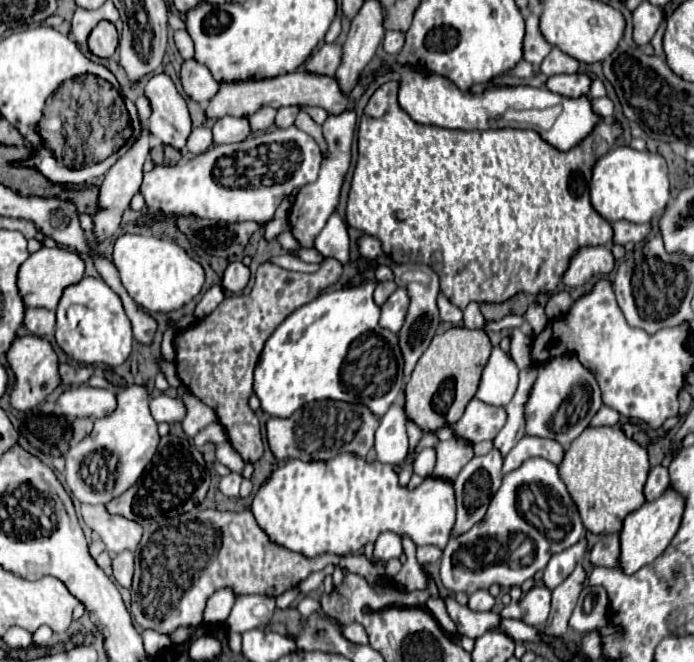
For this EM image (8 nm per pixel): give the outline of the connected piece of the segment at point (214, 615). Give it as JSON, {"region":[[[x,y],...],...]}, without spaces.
{"region":[[[223,588],[223,590],[215,592],[207,602],[205,622],[225,622],[233,604],[235,604],[235,596],[229,588]]]}

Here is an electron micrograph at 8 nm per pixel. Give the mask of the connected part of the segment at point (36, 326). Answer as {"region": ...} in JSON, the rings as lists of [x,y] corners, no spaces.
{"region":[[[27,308],[25,310],[25,318],[23,318],[25,328],[39,336],[39,338],[47,338],[53,340],[53,332],[55,332],[55,312],[47,310],[47,308]]]}

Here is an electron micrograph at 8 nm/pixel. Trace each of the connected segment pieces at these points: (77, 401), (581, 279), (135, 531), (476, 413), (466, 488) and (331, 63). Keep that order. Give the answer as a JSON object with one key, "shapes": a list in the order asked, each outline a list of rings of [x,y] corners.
{"shapes":[[[[91,386],[65,390],[57,402],[67,418],[103,418],[111,414],[117,406],[115,392]]],[[[585,246],[579,248],[569,262],[561,282],[567,286],[585,284],[591,276],[607,276],[615,266],[615,258],[609,246]]],[[[81,504],[81,516],[85,524],[105,542],[109,554],[119,554],[123,550],[133,552],[141,542],[143,528],[123,516],[109,514],[103,504]]],[[[473,398],[467,404],[459,422],[451,424],[449,428],[453,430],[455,436],[475,444],[481,440],[493,440],[497,432],[503,428],[505,420],[507,420],[505,408],[487,406],[485,402],[479,402],[477,398]]],[[[493,448],[491,452],[487,452],[483,456],[473,456],[463,466],[463,470],[459,472],[459,476],[453,482],[455,496],[457,496],[457,522],[455,522],[453,536],[459,536],[459,534],[467,532],[473,524],[477,524],[485,516],[485,510],[489,506],[489,500],[493,498],[493,494],[501,486],[501,478],[503,478],[501,464],[503,464],[503,456],[501,456],[501,452],[497,448]]],[[[323,44],[311,54],[311,58],[307,58],[305,72],[319,74],[319,76],[333,76],[339,64],[341,64],[341,46]]]]}

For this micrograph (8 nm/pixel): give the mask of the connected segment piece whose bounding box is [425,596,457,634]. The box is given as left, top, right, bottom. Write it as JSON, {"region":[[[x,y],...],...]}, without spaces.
{"region":[[[431,598],[427,604],[425,604],[427,608],[429,608],[429,612],[439,620],[439,624],[443,626],[443,630],[447,630],[449,634],[455,634],[457,632],[457,628],[455,628],[455,622],[451,622],[451,618],[449,618],[449,614],[447,614],[447,610],[445,610],[445,600],[443,598]]]}

